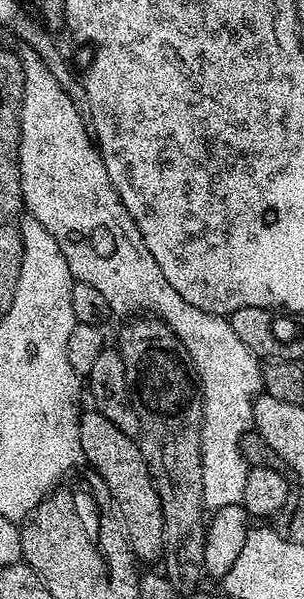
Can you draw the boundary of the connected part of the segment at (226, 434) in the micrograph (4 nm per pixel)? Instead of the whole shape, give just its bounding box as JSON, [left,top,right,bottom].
[17,46,262,509]

